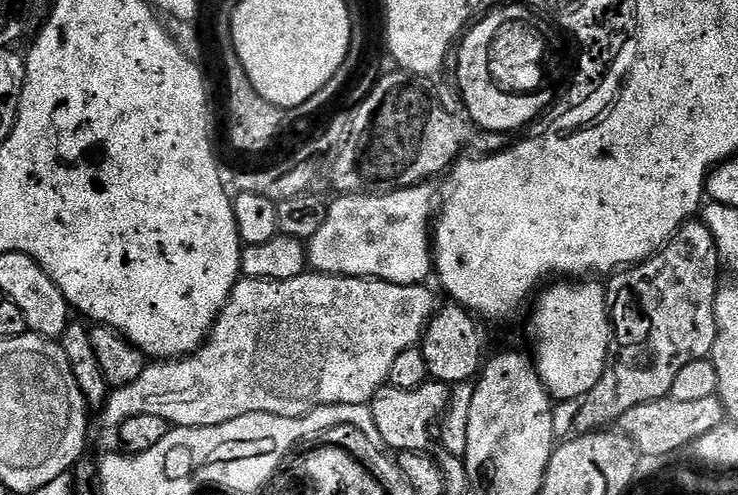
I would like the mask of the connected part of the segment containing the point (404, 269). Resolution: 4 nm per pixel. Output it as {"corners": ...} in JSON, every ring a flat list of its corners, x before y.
{"corners":[[431,183,416,184,412,188,403,188,397,192,387,192,381,196,366,196,366,195,346,195,335,197,334,202,329,203,327,218,318,233,314,234,306,247,308,250,308,265,318,274,332,276,350,276,360,279,371,278,374,280,385,280,391,284,424,284,427,281,427,276,430,277,434,272,434,204,432,208,432,187]]}

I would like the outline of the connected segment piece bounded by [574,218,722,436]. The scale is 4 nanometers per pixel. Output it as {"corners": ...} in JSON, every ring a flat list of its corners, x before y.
{"corners":[[693,218,672,235,671,240,649,260,633,264,613,275,606,284,612,317,612,350,608,365,594,390,583,397,575,435,585,436,605,426,615,425,634,406,662,400,672,395,674,378,689,362,711,357,714,346,714,298,722,283,722,263,716,252,714,235,700,218]]}

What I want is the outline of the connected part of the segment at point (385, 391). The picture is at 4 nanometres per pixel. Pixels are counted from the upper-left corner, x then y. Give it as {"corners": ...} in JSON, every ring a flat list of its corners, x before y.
{"corners":[[429,383,414,389,391,386,380,388,374,399,370,401,370,407,374,414,374,424,378,429,381,443,387,449,399,453,425,451,430,440,430,426,433,422,434,426,435,422,445,415,445,410,450,402,450,394,449,387,431,387]]}

